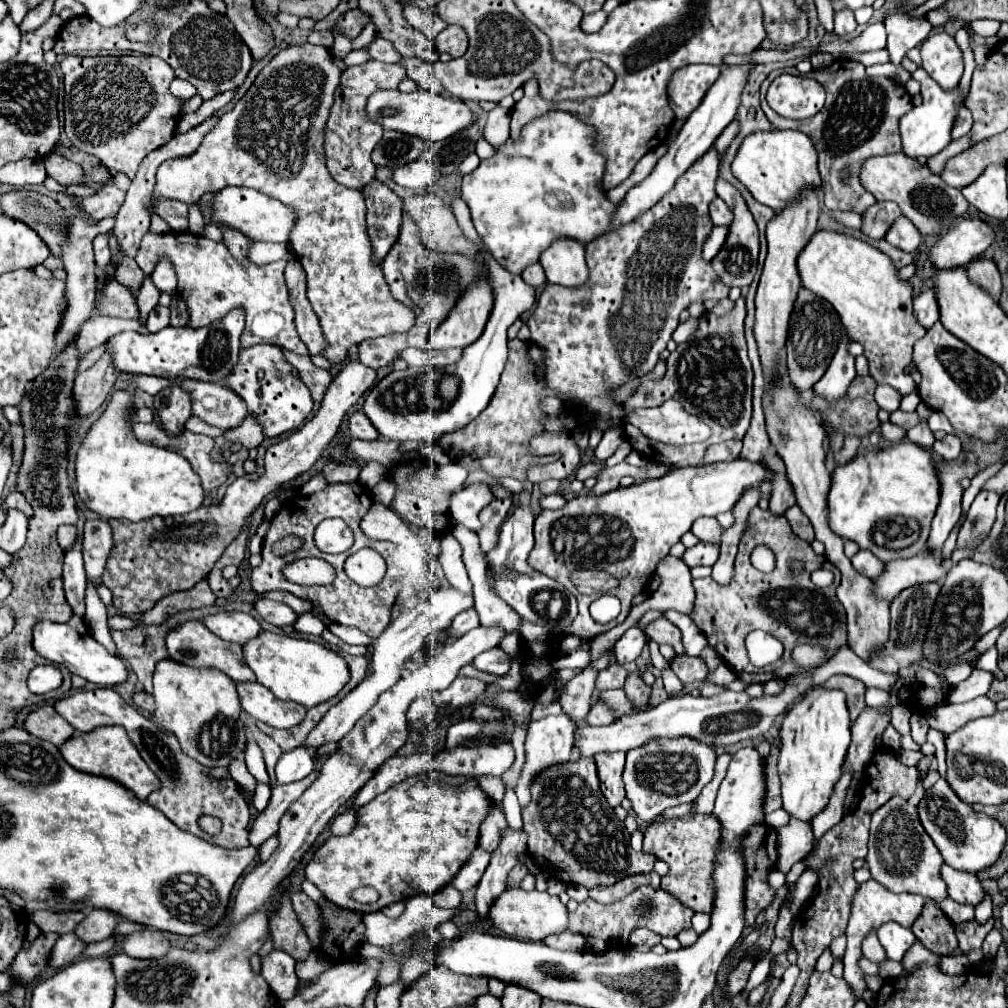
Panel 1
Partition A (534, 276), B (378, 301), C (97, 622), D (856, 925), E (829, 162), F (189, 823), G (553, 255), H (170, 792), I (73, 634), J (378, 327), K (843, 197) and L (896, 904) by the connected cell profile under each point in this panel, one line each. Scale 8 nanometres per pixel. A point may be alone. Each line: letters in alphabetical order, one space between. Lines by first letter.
A
B J
C
D L
E K
F H
G
I

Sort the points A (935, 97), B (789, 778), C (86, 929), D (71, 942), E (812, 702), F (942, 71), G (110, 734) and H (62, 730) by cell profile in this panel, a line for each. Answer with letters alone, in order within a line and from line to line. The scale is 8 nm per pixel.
A
B E
C
D
F
G
H

